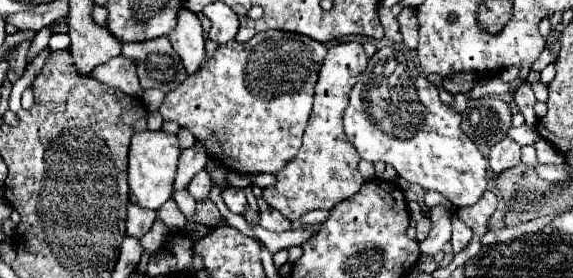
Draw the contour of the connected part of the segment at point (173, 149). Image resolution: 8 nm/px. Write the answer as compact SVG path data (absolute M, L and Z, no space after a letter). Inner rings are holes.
M144 131L132 135L130 143L130 167L128 167L128 185L134 203L140 203L148 209L160 209L172 197L172 185L176 177L180 143L176 135L164 131Z

